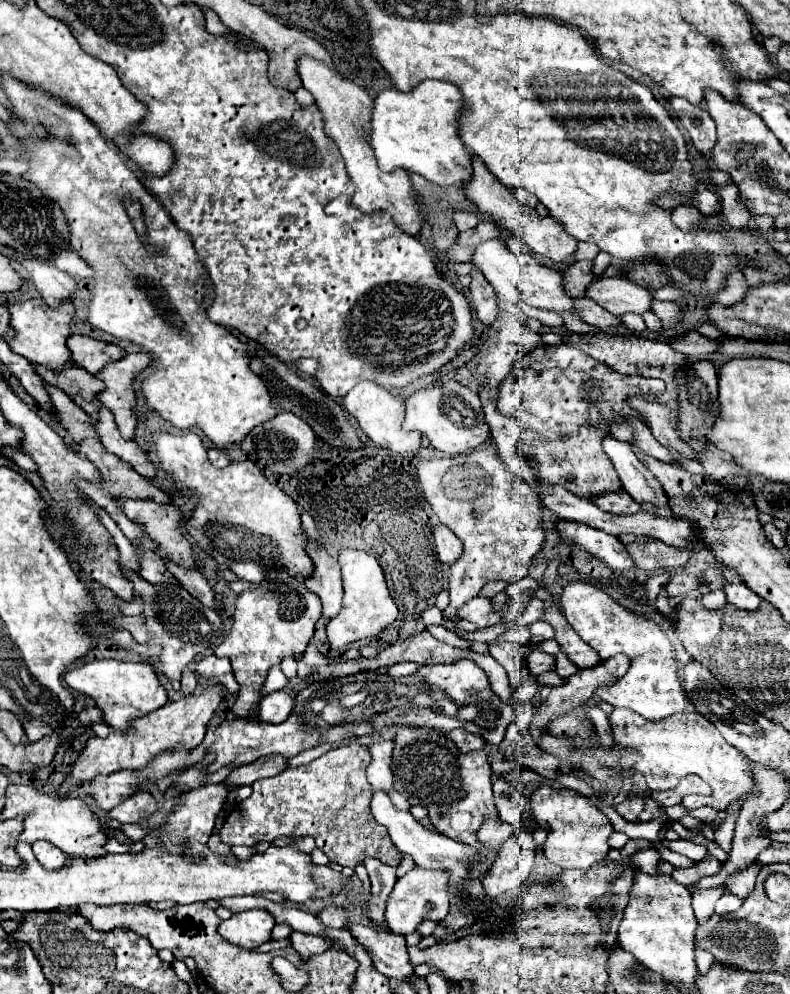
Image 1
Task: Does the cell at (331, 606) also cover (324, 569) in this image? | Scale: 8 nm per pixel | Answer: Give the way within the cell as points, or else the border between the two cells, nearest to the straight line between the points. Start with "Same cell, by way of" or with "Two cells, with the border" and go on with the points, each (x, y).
Same cell, by way of (327, 588)

